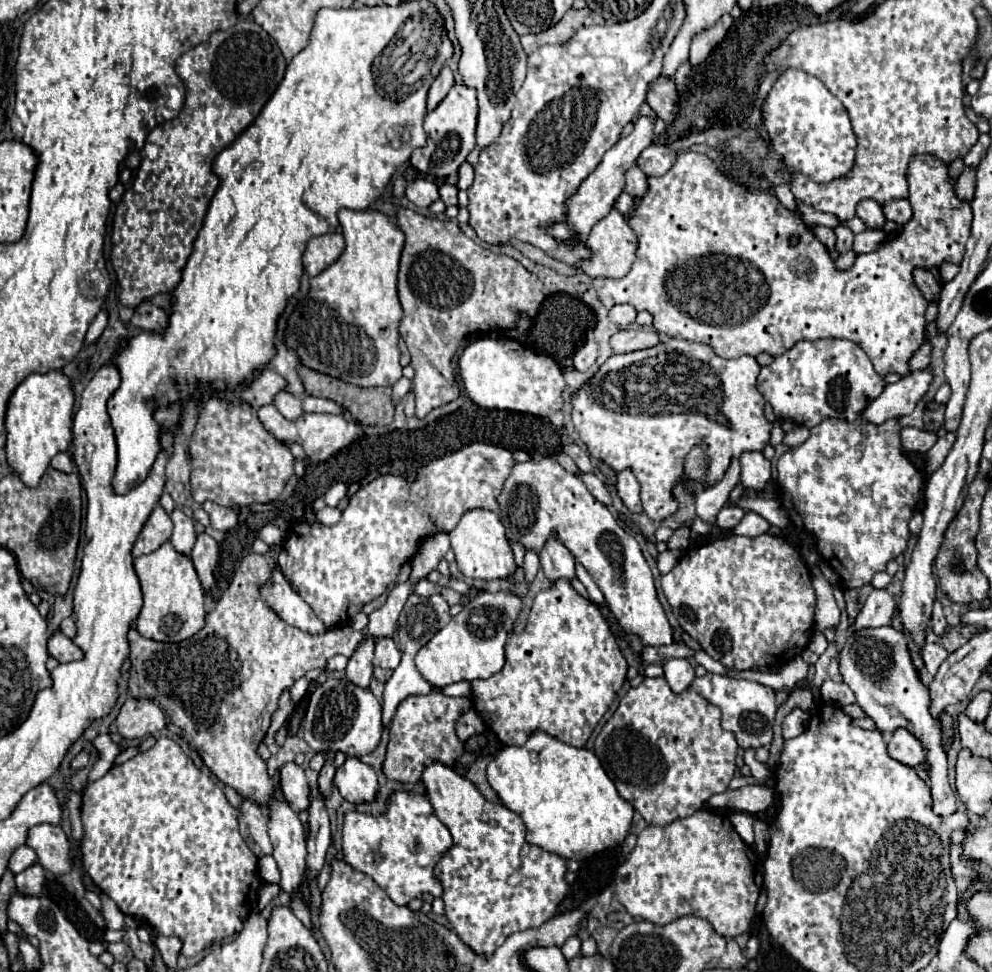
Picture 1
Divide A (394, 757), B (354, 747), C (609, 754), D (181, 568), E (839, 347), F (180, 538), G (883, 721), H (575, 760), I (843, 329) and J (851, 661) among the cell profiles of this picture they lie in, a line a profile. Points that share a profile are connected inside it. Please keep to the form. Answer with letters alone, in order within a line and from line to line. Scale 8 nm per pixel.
A
B
C
D
E
F
G J
H
I

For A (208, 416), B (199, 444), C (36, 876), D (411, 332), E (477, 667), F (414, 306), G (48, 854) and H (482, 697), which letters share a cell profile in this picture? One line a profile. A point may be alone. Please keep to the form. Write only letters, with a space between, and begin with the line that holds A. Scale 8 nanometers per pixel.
A B
C
D F
E
G
H

